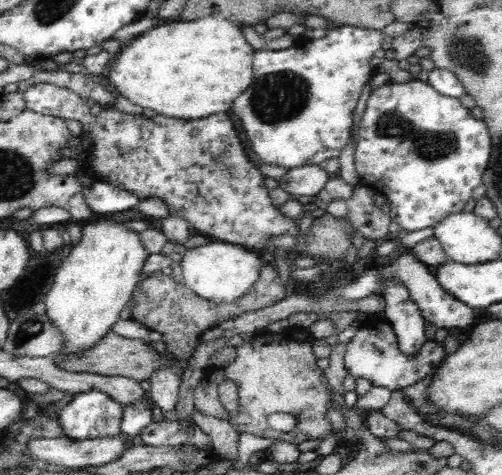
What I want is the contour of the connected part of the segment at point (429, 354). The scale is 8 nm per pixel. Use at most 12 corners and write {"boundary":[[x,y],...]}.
{"boundary":[[361,322],[343,358],[347,375],[390,391],[444,362],[425,342],[399,348],[392,324]]}

